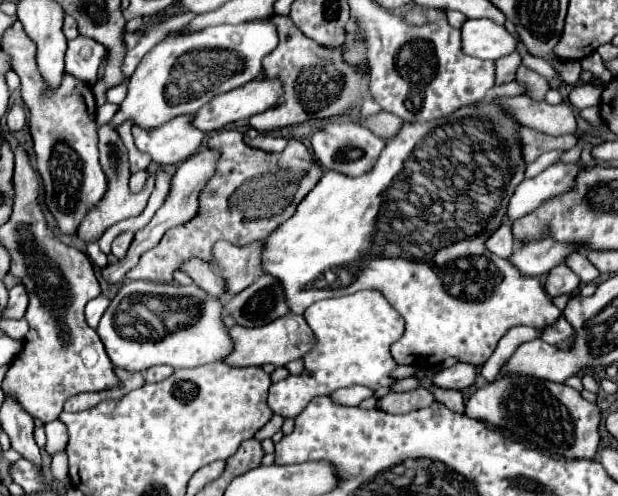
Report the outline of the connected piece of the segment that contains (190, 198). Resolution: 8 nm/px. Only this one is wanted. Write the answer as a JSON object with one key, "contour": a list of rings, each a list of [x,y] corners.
{"contour":[[[199,149],[197,153],[193,153],[191,157],[187,157],[185,161],[179,163],[179,167],[177,167],[177,171],[175,171],[175,175],[173,175],[171,189],[169,189],[169,195],[167,195],[163,207],[155,213],[155,217],[149,221],[147,227],[143,227],[141,231],[135,233],[135,239],[133,239],[133,243],[131,243],[127,255],[125,255],[123,259],[119,259],[117,263],[107,265],[105,269],[101,269],[101,275],[103,275],[103,279],[105,279],[107,283],[119,283],[119,281],[125,277],[125,273],[137,265],[139,255],[141,255],[143,251],[155,247],[155,245],[161,241],[161,237],[163,237],[165,231],[169,231],[171,227],[177,227],[177,225],[187,223],[187,221],[195,215],[195,211],[197,211],[197,195],[199,195],[199,191],[203,189],[205,181],[213,175],[213,171],[215,171],[215,161],[217,161],[217,153],[215,153],[215,151]]]}

